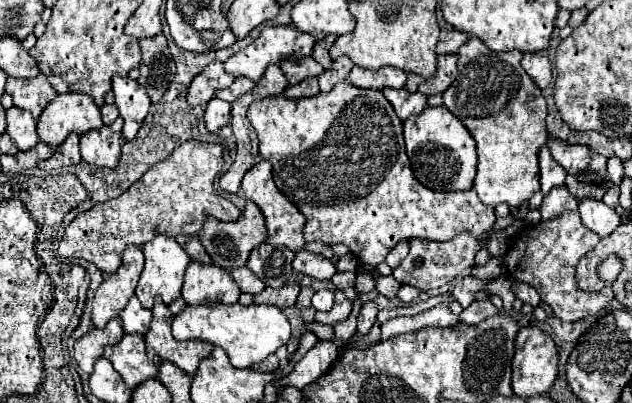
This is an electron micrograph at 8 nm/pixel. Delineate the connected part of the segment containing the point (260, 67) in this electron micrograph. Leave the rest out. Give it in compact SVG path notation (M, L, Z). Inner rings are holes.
M277 25L277 27L265 27L261 31L261 35L251 43L247 45L245 49L233 53L223 65L225 65L225 71L233 77L249 77L253 81L259 81L261 75L265 73L267 65L271 63L279 63L283 59L301 59L301 57L307 57L313 53L313 45L315 45L315 37L309 35L309 33L301 33L297 27L293 25Z

